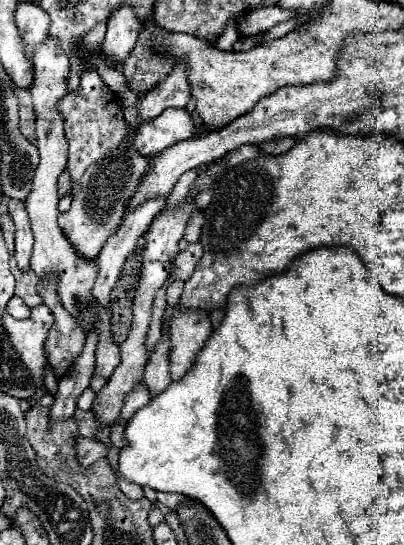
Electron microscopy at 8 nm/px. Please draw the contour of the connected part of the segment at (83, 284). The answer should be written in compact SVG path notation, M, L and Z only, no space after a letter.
M48 38L44 44L40 44L40 48L36 48L34 82L30 86L34 100L34 116L36 116L36 146L40 152L40 164L32 178L32 190L24 202L34 232L34 252L30 266L40 280L58 276L58 296L62 306L68 310L68 314L72 314L76 324L80 324L80 328L86 334L88 332L98 334L96 368L94 368L94 380L90 382L90 388L98 392L102 384L112 376L114 368L120 364L120 348L112 338L112 312L92 298L92 288L98 278L98 258L82 256L56 222L58 218L56 180L66 166L66 154L68 154L68 142L62 130L62 116L56 112L56 102L60 96L68 92L66 76L68 76L68 56L64 56L64 52L56 52L56 48L52 48L52 38Z

